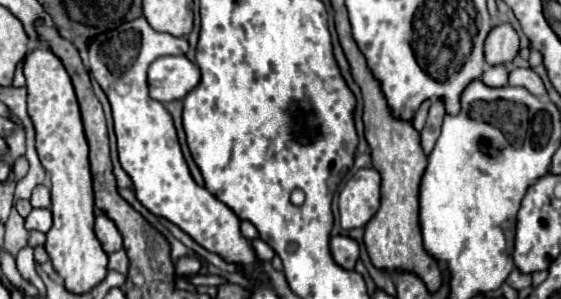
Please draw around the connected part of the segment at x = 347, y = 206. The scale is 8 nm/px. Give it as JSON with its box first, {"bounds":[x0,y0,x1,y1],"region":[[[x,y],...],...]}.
{"bounds":[339,167,381,229],"region":[[[373,167],[359,169],[341,189],[339,217],[343,229],[365,227],[379,209],[381,177]]]}

